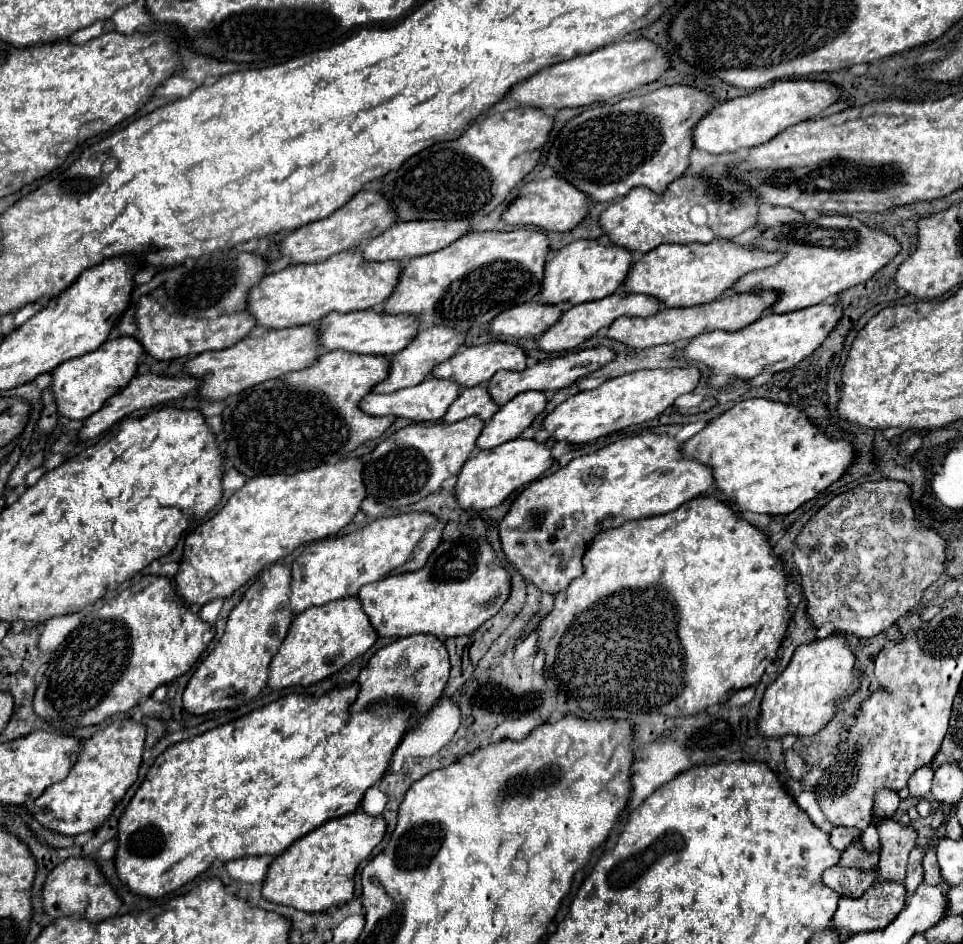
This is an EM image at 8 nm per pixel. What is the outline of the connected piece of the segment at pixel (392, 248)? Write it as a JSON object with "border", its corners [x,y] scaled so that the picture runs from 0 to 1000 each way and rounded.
{"border":[[[413,234],[399,247],[390,249],[382,260],[378,260],[376,270],[380,276],[407,276],[407,274],[420,276],[434,270],[457,266],[467,257],[471,257],[478,249],[484,249],[486,243],[488,243],[486,234],[426,234],[426,236]]]}

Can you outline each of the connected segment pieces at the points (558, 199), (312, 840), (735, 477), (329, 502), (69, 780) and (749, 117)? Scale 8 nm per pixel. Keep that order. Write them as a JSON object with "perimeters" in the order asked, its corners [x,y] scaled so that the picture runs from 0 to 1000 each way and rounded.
{"perimeters":[[[[571,188],[571,190],[550,192],[544,198],[540,198],[538,209],[521,226],[521,234],[525,238],[552,238],[565,245],[592,245],[606,232],[606,228],[611,226],[611,219],[613,219],[613,213],[606,204],[602,204],[598,198],[594,198],[586,190]]],[[[376,859],[339,870],[324,882],[303,893],[295,906],[285,908],[274,929],[272,950],[282,957],[299,959],[320,967],[336,965],[345,959],[357,959],[368,948],[370,918],[382,910],[386,899],[397,891],[399,882],[401,870],[397,865],[384,865]]],[[[775,423],[739,444],[727,459],[708,469],[708,482],[735,493],[741,501],[744,518],[752,522],[754,529],[766,537],[766,541],[816,546],[866,512],[885,490],[887,478],[883,469],[858,465],[852,454],[825,431],[795,423]]],[[[355,486],[347,493],[332,493],[305,503],[272,503],[260,507],[220,550],[206,556],[199,565],[193,567],[191,588],[181,611],[185,630],[193,641],[201,643],[210,643],[222,635],[239,632],[255,615],[266,611],[276,599],[295,592],[307,579],[345,569],[353,560],[357,560],[374,541],[378,524],[380,518],[376,510],[376,490],[372,486]]],[[[116,764],[85,785],[85,796],[71,823],[50,834],[33,853],[31,863],[50,880],[64,885],[83,885],[102,878],[116,861],[118,853],[129,844],[131,836],[141,827],[150,793],[150,768],[137,764]]],[[[804,86],[802,90],[779,101],[771,101],[739,113],[721,135],[721,158],[748,164],[791,154],[816,135],[833,130],[862,113],[870,105],[870,99],[872,96],[868,90],[856,86]]]]}

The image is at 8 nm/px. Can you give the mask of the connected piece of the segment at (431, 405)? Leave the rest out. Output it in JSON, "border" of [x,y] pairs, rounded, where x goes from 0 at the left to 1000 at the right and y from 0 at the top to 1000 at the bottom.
{"border":[[[444,399],[438,406],[430,408],[430,410],[422,410],[403,418],[388,418],[382,416],[376,425],[374,425],[374,433],[380,440],[390,440],[390,442],[399,442],[399,440],[409,440],[409,442],[420,442],[420,444],[428,444],[432,448],[440,448],[440,446],[455,446],[459,444],[459,440],[463,438],[463,433],[467,431],[467,427],[476,421],[478,416],[478,408],[469,406],[469,404],[459,404],[459,401],[451,401]]]}

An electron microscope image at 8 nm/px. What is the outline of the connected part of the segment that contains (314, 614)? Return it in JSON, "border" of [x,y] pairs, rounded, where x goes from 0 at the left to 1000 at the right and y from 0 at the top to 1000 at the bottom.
{"border":[[[359,632],[334,643],[318,645],[316,649],[303,656],[289,692],[282,696],[282,702],[278,709],[278,728],[295,730],[295,728],[307,728],[307,726],[314,726],[314,728],[326,726],[343,717],[345,713],[353,711],[357,704],[361,704],[370,696],[378,694],[386,685],[390,675],[393,673],[386,666],[370,632]]]}

